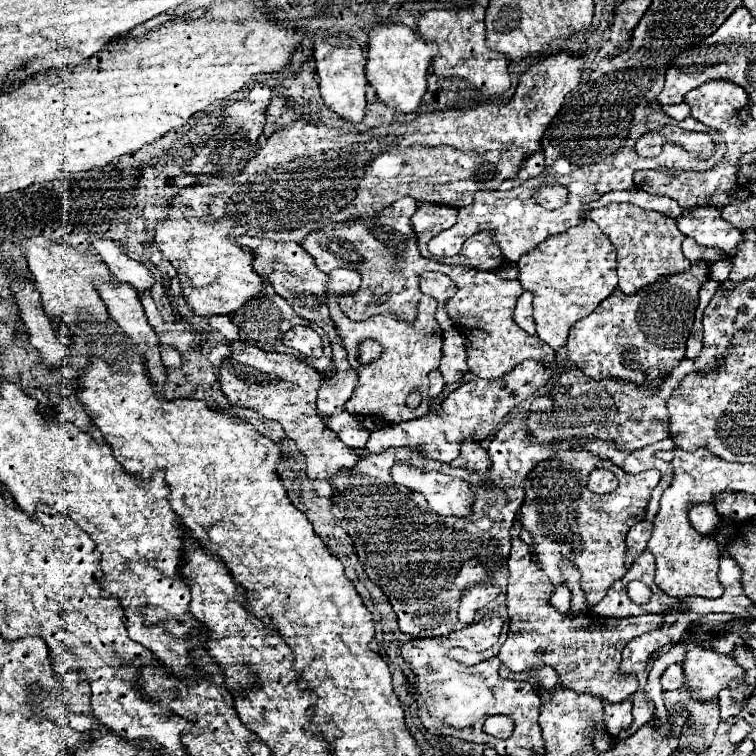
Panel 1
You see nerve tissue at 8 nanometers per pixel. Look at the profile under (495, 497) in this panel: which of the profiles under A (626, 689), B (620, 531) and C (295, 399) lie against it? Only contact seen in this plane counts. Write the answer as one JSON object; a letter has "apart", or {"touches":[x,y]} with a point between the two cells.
{"A":{"touches":[507,559]},"B":{"touches":[599,458]},"C":{"touches":[347,470]}}

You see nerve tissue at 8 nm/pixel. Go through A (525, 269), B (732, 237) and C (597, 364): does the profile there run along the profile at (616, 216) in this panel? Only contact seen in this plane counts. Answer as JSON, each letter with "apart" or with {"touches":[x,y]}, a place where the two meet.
{"A":{"touches":[611,244]},"B":{"touches":[679,227]},"C":{"touches":[654,282]}}

